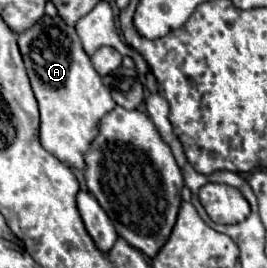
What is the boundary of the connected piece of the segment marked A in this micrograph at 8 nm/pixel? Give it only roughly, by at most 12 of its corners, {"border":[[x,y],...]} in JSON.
{"border":[[45,16],[19,50],[43,148],[85,172],[117,106],[75,28]]}

